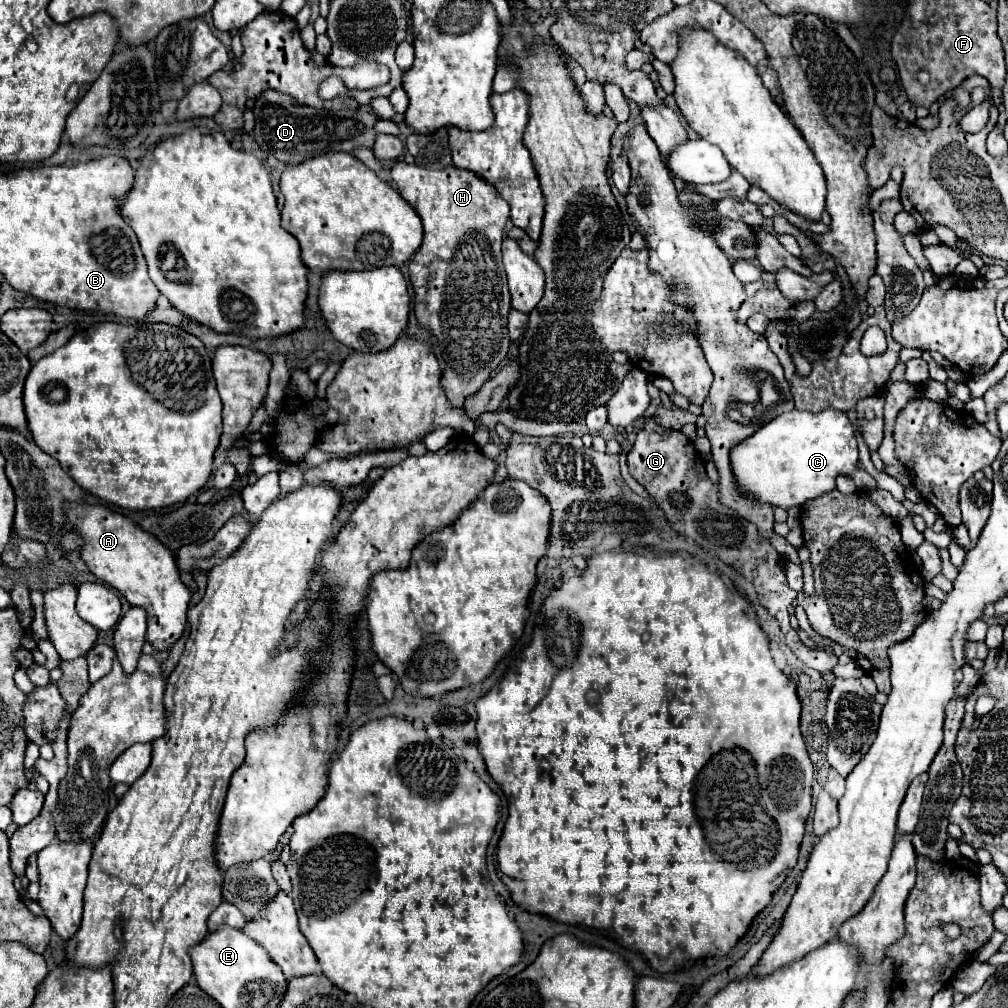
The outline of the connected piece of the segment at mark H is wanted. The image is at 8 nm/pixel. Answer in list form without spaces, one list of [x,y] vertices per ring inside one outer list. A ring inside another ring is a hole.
[[[398,160],[392,166],[390,176],[396,182],[402,198],[416,210],[424,224],[422,246],[408,262],[408,276],[414,290],[414,312],[420,320],[420,326],[428,328],[438,338],[438,354],[444,366],[444,390],[452,406],[462,408],[464,398],[474,394],[492,376],[492,372],[496,372],[510,346],[506,328],[510,312],[510,292],[500,254],[510,208],[506,200],[496,194],[496,188],[490,182],[486,182],[484,178],[480,180],[478,174],[452,164],[442,170],[428,170]]]

